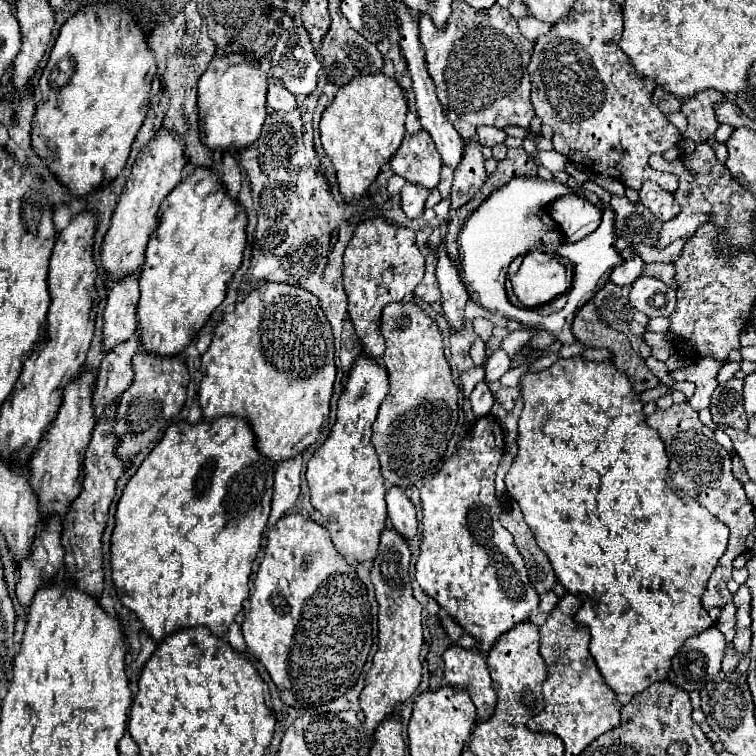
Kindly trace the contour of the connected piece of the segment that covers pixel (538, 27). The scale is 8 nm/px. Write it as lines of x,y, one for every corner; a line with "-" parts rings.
531,16
519,20
519,30
529,40
537,40
541,34
547,34
549,28
551,28
551,24
531,24

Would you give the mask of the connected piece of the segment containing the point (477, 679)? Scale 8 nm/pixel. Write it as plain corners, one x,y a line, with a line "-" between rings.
451,646
443,652
445,662
445,680
469,692
473,704
477,706
477,720
487,720
493,714
497,694
491,686
489,670
485,656
479,650
465,650
459,646

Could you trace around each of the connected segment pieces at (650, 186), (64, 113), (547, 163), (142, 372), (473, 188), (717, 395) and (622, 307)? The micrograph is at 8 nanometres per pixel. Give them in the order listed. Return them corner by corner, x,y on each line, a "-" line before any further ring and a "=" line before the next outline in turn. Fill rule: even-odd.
643,182
639,192
639,202
647,206
661,222
667,222
679,214
679,204
671,192
663,190
655,182
=
89,4
61,26
47,66
43,68
43,78
39,78
41,102
33,116
31,140
35,152
47,160
57,180
73,194
85,196
101,186
103,180
111,182
125,168
129,148
149,110
155,74
157,64
147,34
135,24
135,16
123,12
119,4
=
539,152
539,162
547,168
547,170
551,170
551,172
557,172
557,170
563,170
565,168
565,164
567,164
567,160
563,160
563,156
559,156
557,152
=
139,352
133,358
135,380
119,398
119,412
115,420
115,432
119,434
117,456
125,462
135,458
149,442
159,442
171,418
179,414
185,402
185,392
189,384
189,372
185,360
181,356
167,356
167,360
159,360
159,356
147,356
147,352
=
465,140
463,160
459,162
459,168
455,168
455,180
451,186
451,210
457,210
465,202
469,202
487,180
483,166
485,158
481,150
483,146
477,140
=
731,378
727,382
721,382
711,396
709,410
717,426
745,430
747,414
743,414
743,380
=
607,282
595,294
593,302
613,330
623,332
627,336
629,334
643,336
647,332
649,318
631,306
631,302
627,300
627,294
629,294
627,286
617,286
613,282

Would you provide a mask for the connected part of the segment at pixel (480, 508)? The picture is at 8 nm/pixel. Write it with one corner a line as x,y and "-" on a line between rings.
487,414
477,418
471,432
465,434
455,454
443,464
443,468
421,488
423,502
423,538
421,552
415,564
415,578
419,586
437,600
467,632
477,640
483,654
491,650
495,640
511,630
515,624
529,618
531,610
539,606
539,596
529,582
523,558
513,544
513,536
501,526
499,514
501,502
495,494
495,470
503,456
503,430
497,420

